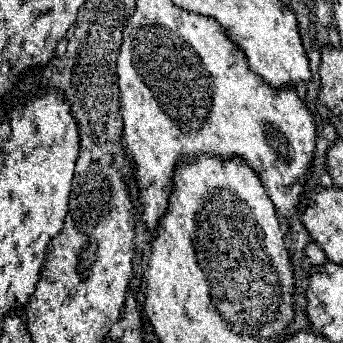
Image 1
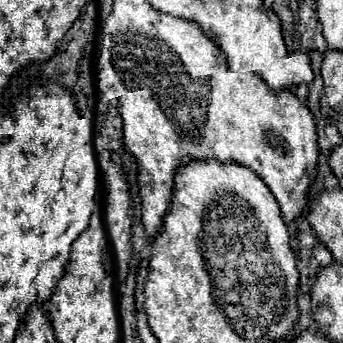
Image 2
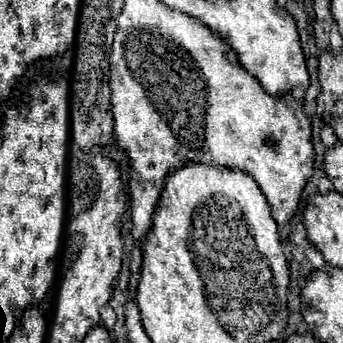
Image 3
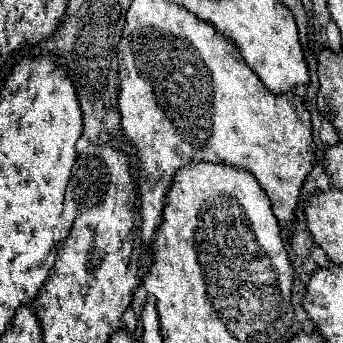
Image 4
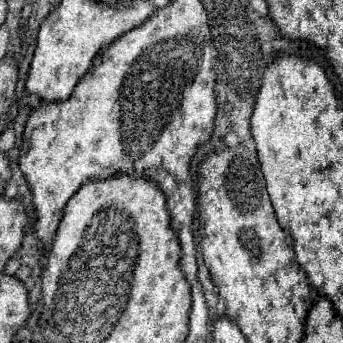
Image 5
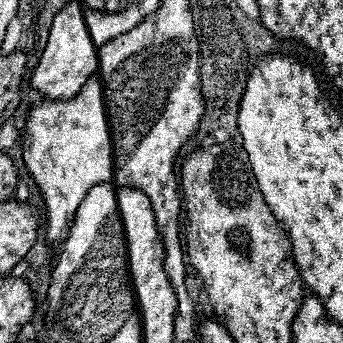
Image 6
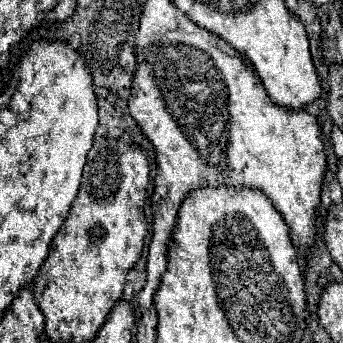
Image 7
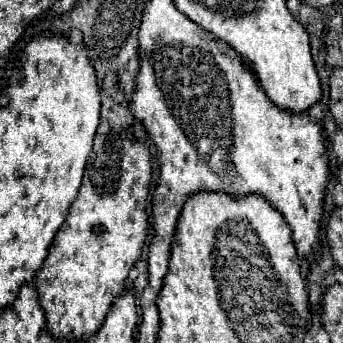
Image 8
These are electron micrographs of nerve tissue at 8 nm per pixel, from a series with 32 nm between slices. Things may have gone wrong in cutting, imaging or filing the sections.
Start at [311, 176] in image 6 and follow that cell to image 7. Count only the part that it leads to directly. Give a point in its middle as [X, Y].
[36, 140]

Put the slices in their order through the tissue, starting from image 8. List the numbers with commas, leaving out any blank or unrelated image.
8, 7, 6, 5, 4, 3, 2, 1

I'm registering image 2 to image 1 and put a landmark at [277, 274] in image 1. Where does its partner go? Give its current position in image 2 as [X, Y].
[280, 273]

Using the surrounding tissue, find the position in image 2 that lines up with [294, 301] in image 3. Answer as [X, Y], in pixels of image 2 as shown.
[306, 302]

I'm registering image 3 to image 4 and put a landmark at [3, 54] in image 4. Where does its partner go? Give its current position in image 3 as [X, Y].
[19, 62]

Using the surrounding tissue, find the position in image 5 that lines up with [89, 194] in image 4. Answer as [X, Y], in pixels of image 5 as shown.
[246, 200]

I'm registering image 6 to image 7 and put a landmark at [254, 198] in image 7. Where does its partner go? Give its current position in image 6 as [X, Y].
[100, 197]

